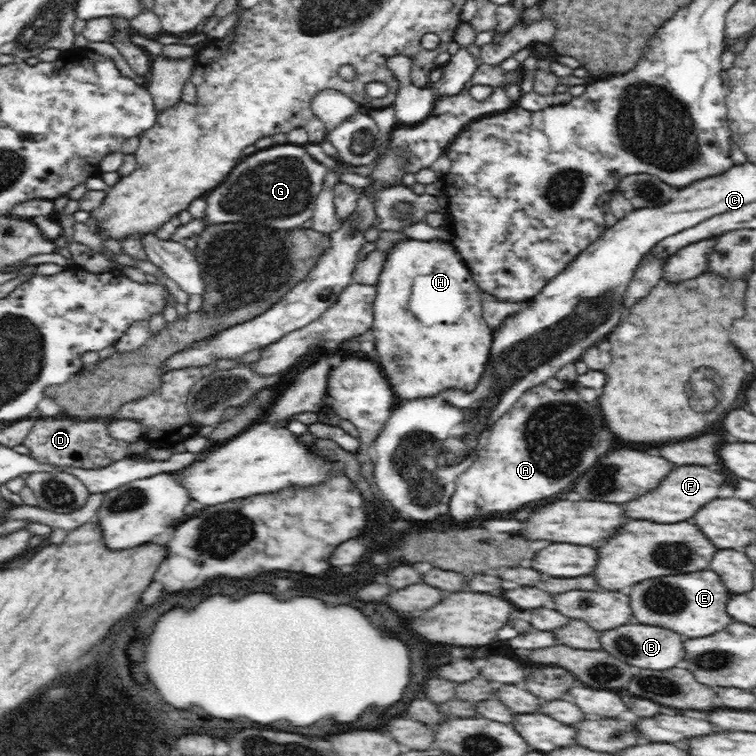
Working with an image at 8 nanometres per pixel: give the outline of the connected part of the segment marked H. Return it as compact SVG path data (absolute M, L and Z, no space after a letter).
M406 238L392 246L388 252L388 258L384 262L384 269L376 282L376 298L374 298L373 304L373 324L371 329L374 333L375 350L378 350L378 356L380 356L380 364L382 364L382 370L388 380L390 380L390 386L392 390L400 396L400 398L406 398L406 400L414 400L414 398L424 398L424 396L434 396L434 394L440 394L444 390L450 390L450 388L456 388L459 392L472 393L477 388L476 384L480 382L482 374L484 374L486 364L490 358L490 346L493 345L493 331L487 325L485 318L483 317L481 290L474 282L470 270L466 264L462 261L458 255L457 249L450 243L440 239L434 239L431 241L420 241L412 238Z

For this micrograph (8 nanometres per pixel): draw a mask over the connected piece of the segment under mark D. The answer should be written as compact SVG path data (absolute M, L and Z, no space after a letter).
M39 417L34 421L36 421L34 428L30 430L30 434L26 436L22 444L29 448L30 456L41 464L96 470L96 468L105 468L130 456L129 442L114 439L108 433L108 424L100 419L78 420L68 417Z

